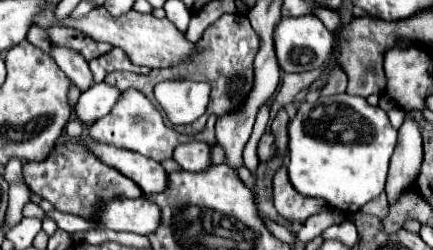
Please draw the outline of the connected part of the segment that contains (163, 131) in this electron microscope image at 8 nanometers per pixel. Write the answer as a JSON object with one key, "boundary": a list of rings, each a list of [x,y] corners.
{"boundary":[[[126,89],[122,93],[122,97],[118,99],[116,107],[102,119],[98,119],[90,133],[94,141],[100,141],[100,143],[110,143],[114,147],[122,147],[122,149],[130,149],[130,151],[136,151],[144,157],[150,157],[150,159],[156,159],[156,161],[164,161],[164,159],[170,159],[176,145],[180,143],[188,143],[188,141],[204,141],[208,145],[216,145],[216,137],[214,137],[214,123],[216,123],[216,115],[210,115],[208,119],[208,125],[204,131],[200,131],[196,137],[190,137],[190,135],[182,135],[170,127],[164,125],[162,121],[162,113],[150,103],[150,99],[142,93],[142,91],[134,91],[134,89]]]}

